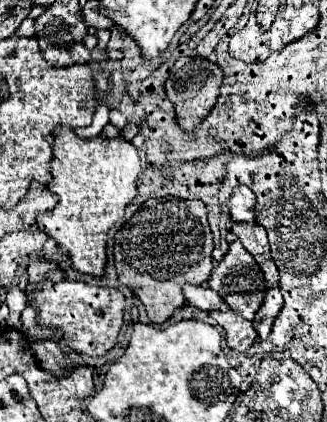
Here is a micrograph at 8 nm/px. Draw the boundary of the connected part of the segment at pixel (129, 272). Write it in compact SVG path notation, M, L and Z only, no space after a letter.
M147 199L137 213L115 233L113 255L117 279L127 285L145 305L151 323L165 323L185 305L181 287L185 283L203 285L213 271L213 235L207 223L203 201Z

